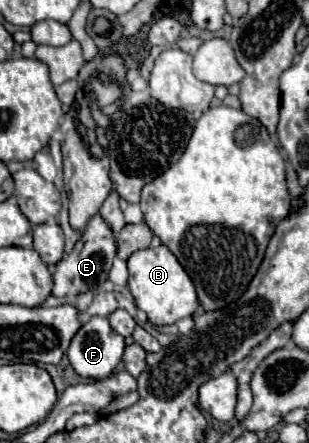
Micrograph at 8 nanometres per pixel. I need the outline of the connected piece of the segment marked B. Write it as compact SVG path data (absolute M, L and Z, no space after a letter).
M162 244L158 248L138 250L128 258L128 272L130 272L130 292L136 300L136 306L146 312L148 320L156 326L174 324L180 318L192 316L198 310L198 296L194 292L194 284L186 270L178 264L176 256Z

